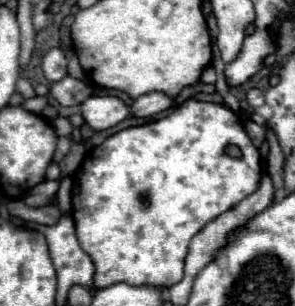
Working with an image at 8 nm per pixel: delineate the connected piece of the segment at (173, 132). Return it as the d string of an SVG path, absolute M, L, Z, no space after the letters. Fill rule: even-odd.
M186 100L180 108L176 108L172 114L168 114L166 118L160 118L156 122L148 122L144 126L136 126L136 128L126 128L116 132L114 136L106 138L100 146L96 146L94 150L88 152L86 160L82 162L76 178L74 178L74 188L72 188L72 216L74 216L74 224L76 224L76 236L78 242L82 246L82 250L92 258L96 274L94 274L94 284L96 288L108 288L112 284L130 284L130 286L154 286L158 290L168 290L174 284L178 284L184 276L184 258L188 254L188 244L190 240L214 218L218 218L220 214L224 214L226 210L230 210L232 206L236 206L242 198L246 198L248 194L252 194L258 188L260 182L260 152L258 148L252 144L252 140L248 138L244 124L240 120L240 116L236 112L232 112L228 106L224 104L212 104L212 102L198 102L198 100ZM234 144L242 150L240 158L232 158L226 154L226 148Z

